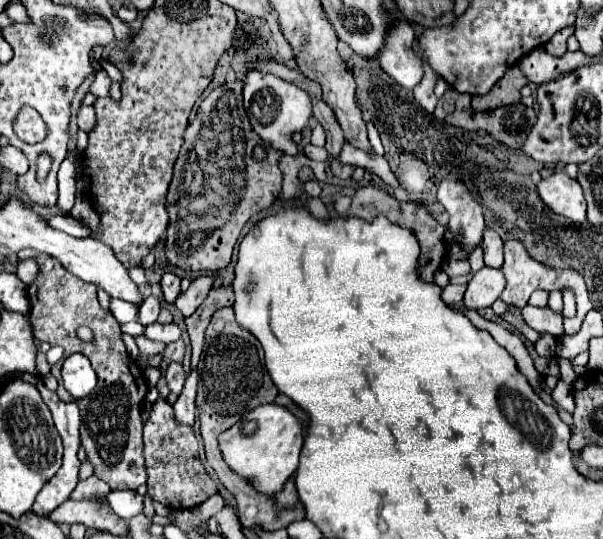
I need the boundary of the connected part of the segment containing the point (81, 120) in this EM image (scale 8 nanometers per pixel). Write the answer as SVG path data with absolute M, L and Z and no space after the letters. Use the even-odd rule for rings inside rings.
M82 106L78 112L78 128L84 132L90 132L94 130L94 122L96 122L94 106Z

